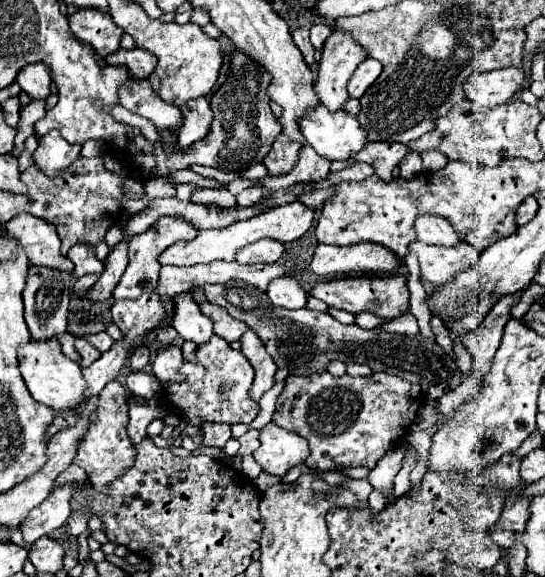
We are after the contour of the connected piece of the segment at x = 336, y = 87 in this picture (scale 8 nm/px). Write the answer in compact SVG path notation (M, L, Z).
M333 31L333 35L325 41L317 69L315 93L319 103L325 105L331 113L343 109L345 101L349 99L347 83L365 57L365 49L357 45L347 33Z

